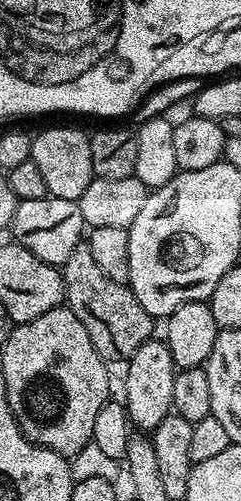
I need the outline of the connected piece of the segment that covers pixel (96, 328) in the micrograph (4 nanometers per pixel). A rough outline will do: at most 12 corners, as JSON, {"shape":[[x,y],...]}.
{"shape":[[89,245],[61,264],[65,306],[103,359],[129,361],[155,316]]}

